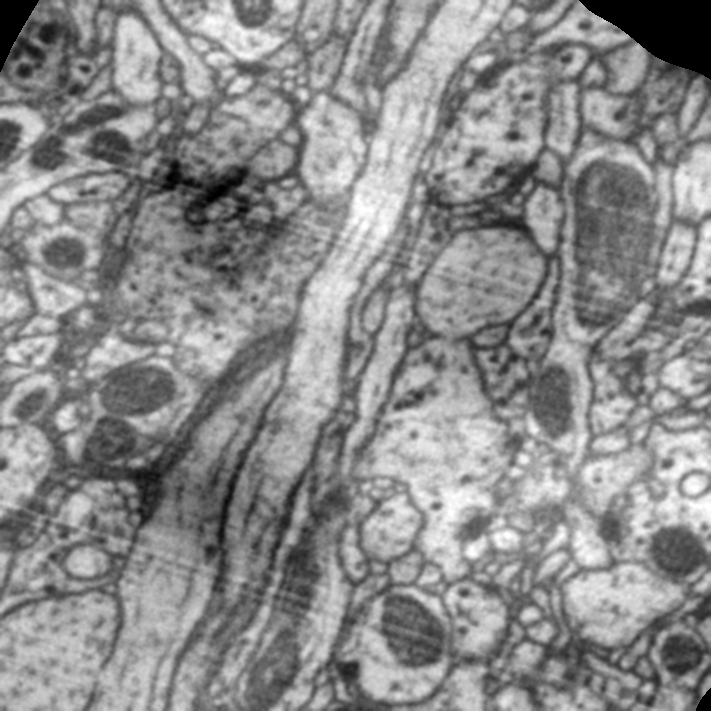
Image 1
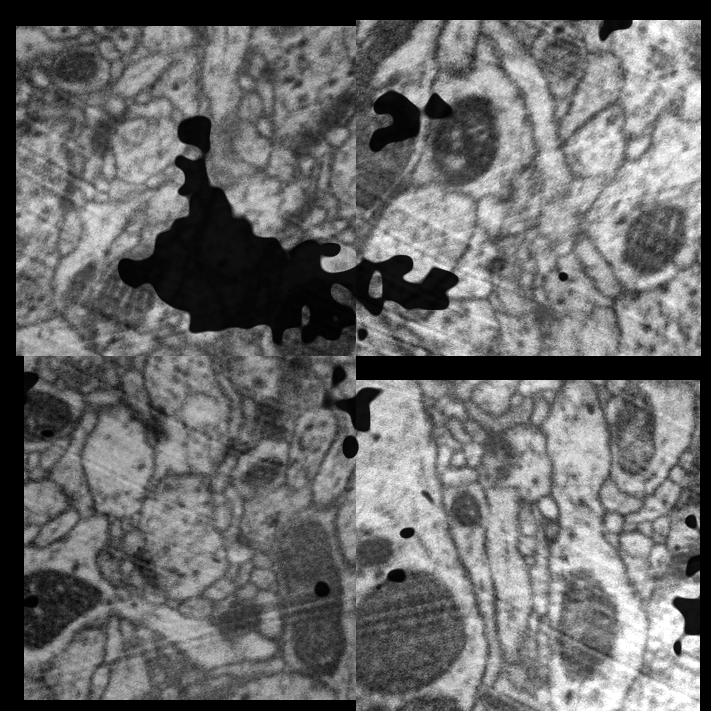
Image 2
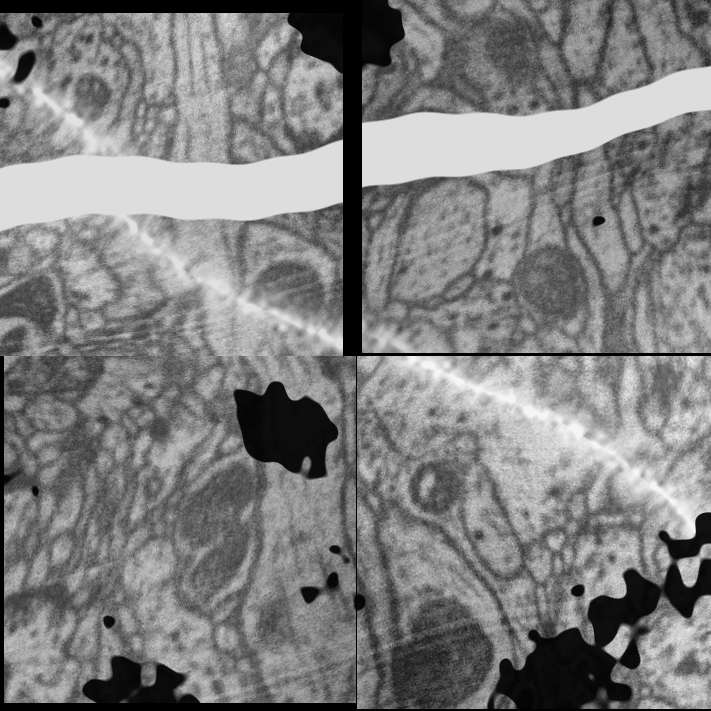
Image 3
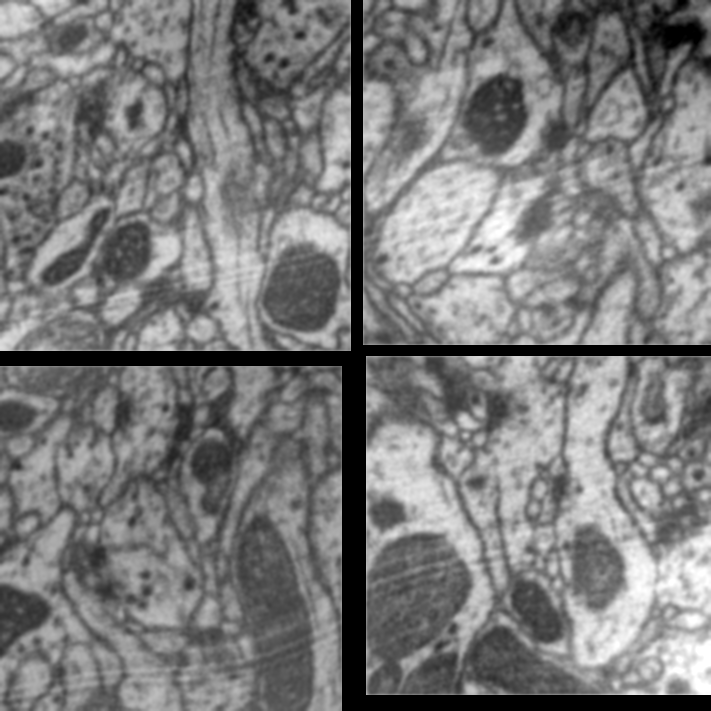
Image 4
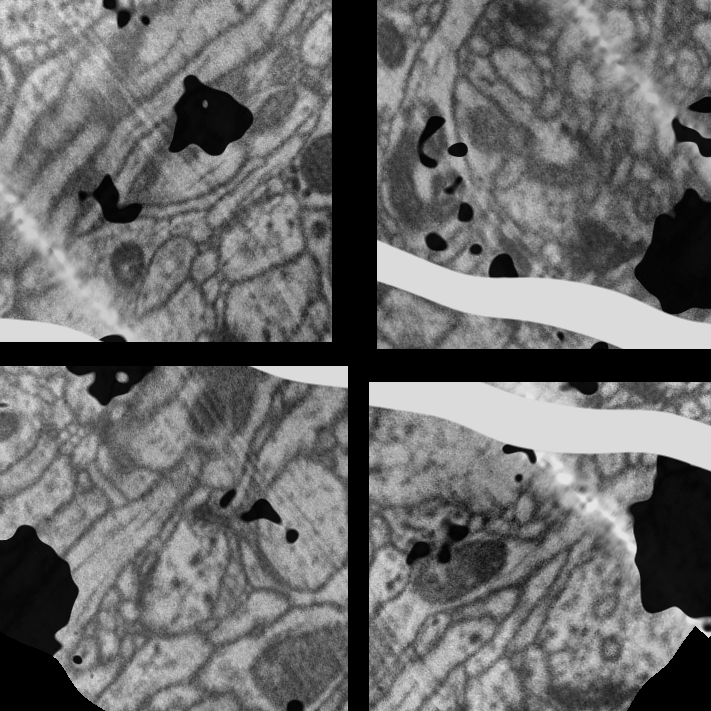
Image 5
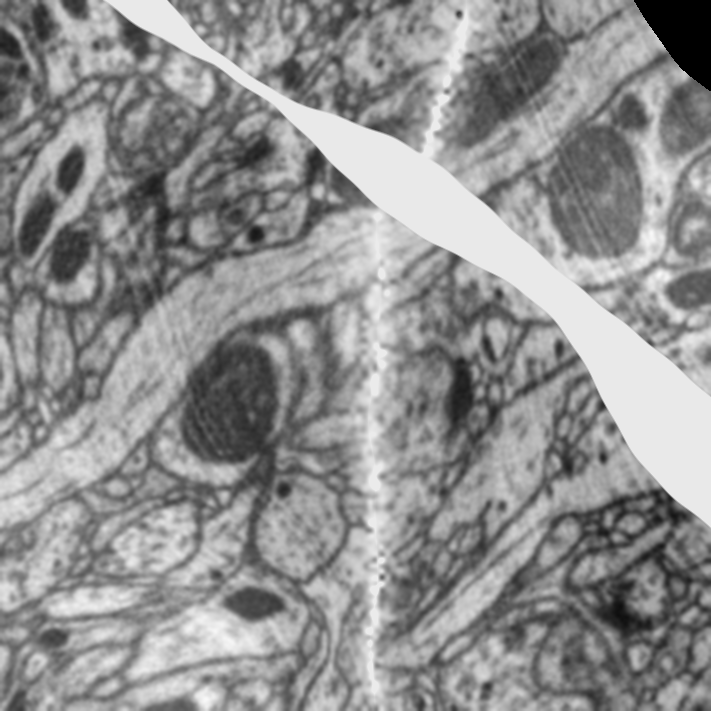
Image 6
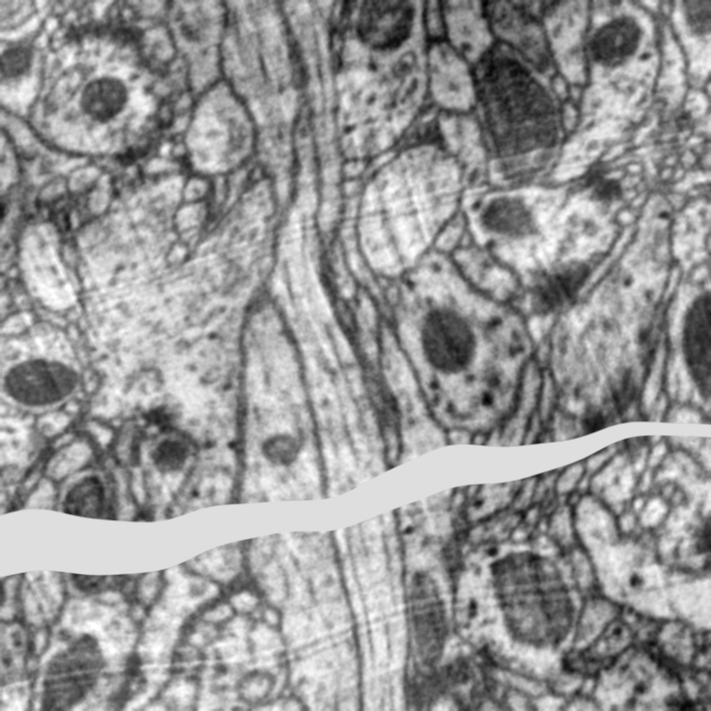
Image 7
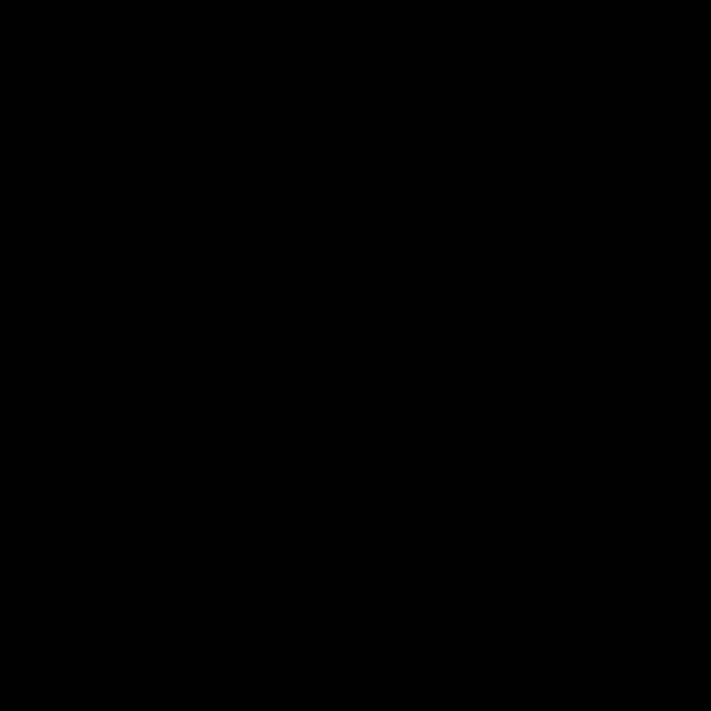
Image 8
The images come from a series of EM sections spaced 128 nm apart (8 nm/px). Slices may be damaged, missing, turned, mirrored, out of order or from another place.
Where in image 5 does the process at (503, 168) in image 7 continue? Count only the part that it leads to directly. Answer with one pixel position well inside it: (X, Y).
(289, 671)

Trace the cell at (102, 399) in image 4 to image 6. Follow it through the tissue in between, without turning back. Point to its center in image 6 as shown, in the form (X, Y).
(255, 122)

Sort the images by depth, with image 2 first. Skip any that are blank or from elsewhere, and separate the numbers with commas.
2, 4, 6, 3, 5, 1, 7

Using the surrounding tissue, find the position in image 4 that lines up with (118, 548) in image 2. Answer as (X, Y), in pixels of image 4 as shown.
(76, 558)

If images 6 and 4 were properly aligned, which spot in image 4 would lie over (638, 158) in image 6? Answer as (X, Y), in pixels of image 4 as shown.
(413, 656)

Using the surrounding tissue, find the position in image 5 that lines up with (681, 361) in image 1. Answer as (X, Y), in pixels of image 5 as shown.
(468, 693)

